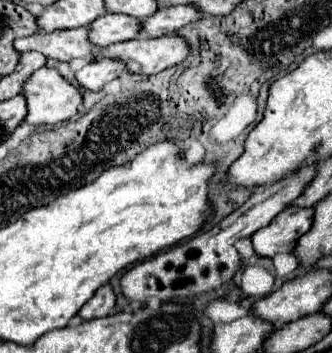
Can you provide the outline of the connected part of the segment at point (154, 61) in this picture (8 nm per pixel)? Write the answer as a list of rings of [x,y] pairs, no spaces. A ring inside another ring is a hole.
[[[160,36],[160,38],[136,38],[120,44],[112,44],[96,54],[96,58],[108,56],[128,64],[130,72],[136,74],[158,74],[170,66],[186,60],[190,44],[182,36]]]

